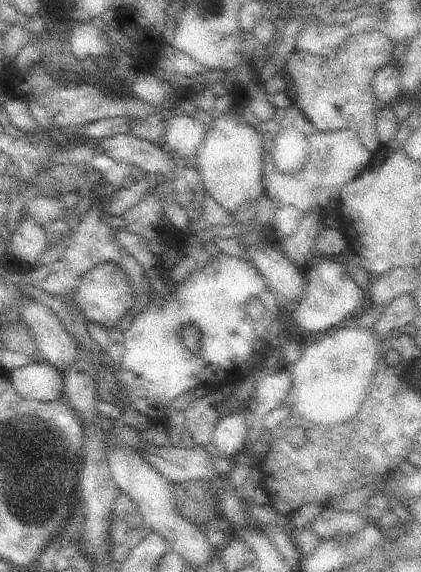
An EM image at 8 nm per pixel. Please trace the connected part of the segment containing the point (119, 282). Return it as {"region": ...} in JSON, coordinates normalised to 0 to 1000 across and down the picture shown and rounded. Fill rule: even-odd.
{"region":[[[238,458],[192,484],[173,524],[202,558],[249,573],[276,573],[280,561],[314,540],[321,516],[292,470],[285,470],[273,460]]]}

